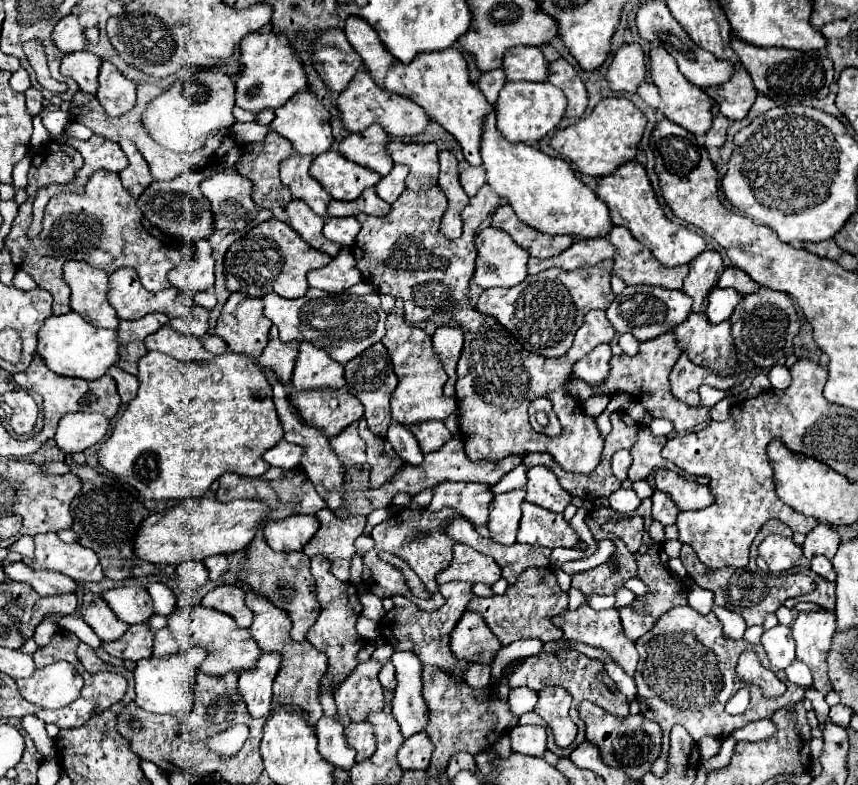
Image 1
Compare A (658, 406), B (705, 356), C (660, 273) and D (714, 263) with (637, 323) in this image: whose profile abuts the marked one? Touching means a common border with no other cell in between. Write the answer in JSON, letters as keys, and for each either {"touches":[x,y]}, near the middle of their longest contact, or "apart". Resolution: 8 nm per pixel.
{"A":{"touches":[656,336]},"B":{"touches":[681,323]},"C":{"touches":[654,285]},"D":{"touches":[689,298]}}

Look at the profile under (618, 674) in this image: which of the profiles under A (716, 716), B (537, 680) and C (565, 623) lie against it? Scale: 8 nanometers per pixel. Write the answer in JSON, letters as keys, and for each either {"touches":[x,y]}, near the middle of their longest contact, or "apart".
{"A":{"touches":[636,687]},"B":{"touches":[614,681]},"C":{"touches":[622,667]}}

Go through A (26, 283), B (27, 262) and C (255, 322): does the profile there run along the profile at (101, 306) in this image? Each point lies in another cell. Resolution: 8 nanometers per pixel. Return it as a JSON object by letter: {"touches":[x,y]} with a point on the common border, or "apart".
{"A":"apart","B":{"touches":[68,284]},"C":"apart"}

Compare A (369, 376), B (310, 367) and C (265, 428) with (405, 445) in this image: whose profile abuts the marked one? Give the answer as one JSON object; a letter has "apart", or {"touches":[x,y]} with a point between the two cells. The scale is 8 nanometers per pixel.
{"A":{"touches":[387,428]},"B":"apart","C":"apart"}

